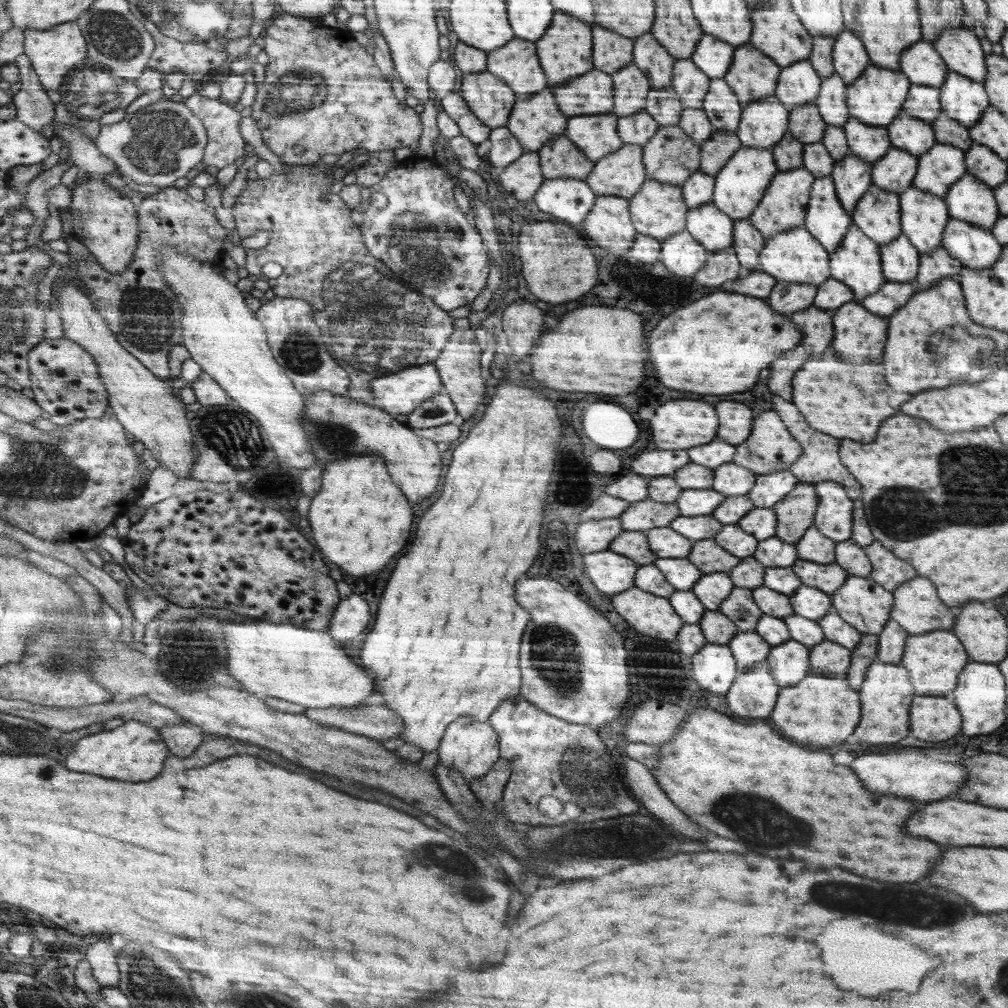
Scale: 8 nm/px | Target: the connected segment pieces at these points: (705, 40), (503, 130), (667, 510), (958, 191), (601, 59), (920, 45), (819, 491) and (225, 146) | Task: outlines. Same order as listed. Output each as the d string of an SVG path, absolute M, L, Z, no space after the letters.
M704 33L690 58L711 79L723 78L733 64L735 53L736 47L733 43L724 42L712 34Z
M506 126L496 128L490 133L490 151L487 153L490 164L506 169L525 152L517 137Z
M642 500L632 504L620 514L623 531L647 531L650 528L668 526L678 514L674 504L662 504L654 500Z
M965 174L950 186L944 200L949 206L949 214L956 220L992 231L998 222L995 195L985 182Z
M598 24L591 30L594 68L612 76L628 66L624 62L632 62L632 40Z
M916 42L906 49L901 57L901 70L912 84L930 85L940 88L949 76L949 67L933 43Z
M834 481L813 483L818 500L813 525L836 542L853 536L853 504L844 486Z
M198 93L188 98L186 104L202 118L209 131L204 166L226 168L241 156L244 157L247 143L240 135L239 128L242 114L236 111L234 104L222 98L212 99Z

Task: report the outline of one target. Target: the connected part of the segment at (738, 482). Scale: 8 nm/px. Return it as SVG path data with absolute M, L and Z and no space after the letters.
M730 461L714 469L714 486L712 490L724 496L748 495L757 484L757 474L744 466Z

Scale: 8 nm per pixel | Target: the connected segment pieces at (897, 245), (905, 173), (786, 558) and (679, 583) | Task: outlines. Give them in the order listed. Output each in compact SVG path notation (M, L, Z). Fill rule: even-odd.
M904 233L896 240L882 244L880 251L886 281L914 283L922 254Z
M890 148L881 160L872 165L873 184L890 193L902 194L913 186L920 158L898 148Z
M777 536L759 541L756 545L753 557L765 566L770 567L790 567L798 558L796 546L783 540Z
M687 557L658 558L653 564L679 591L690 591L701 580L701 571Z

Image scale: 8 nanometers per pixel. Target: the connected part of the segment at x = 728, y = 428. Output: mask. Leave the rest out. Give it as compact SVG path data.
M720 402L718 418L722 418L722 430L718 430L718 438L736 446L750 436L752 430L752 412L748 406L740 402Z

